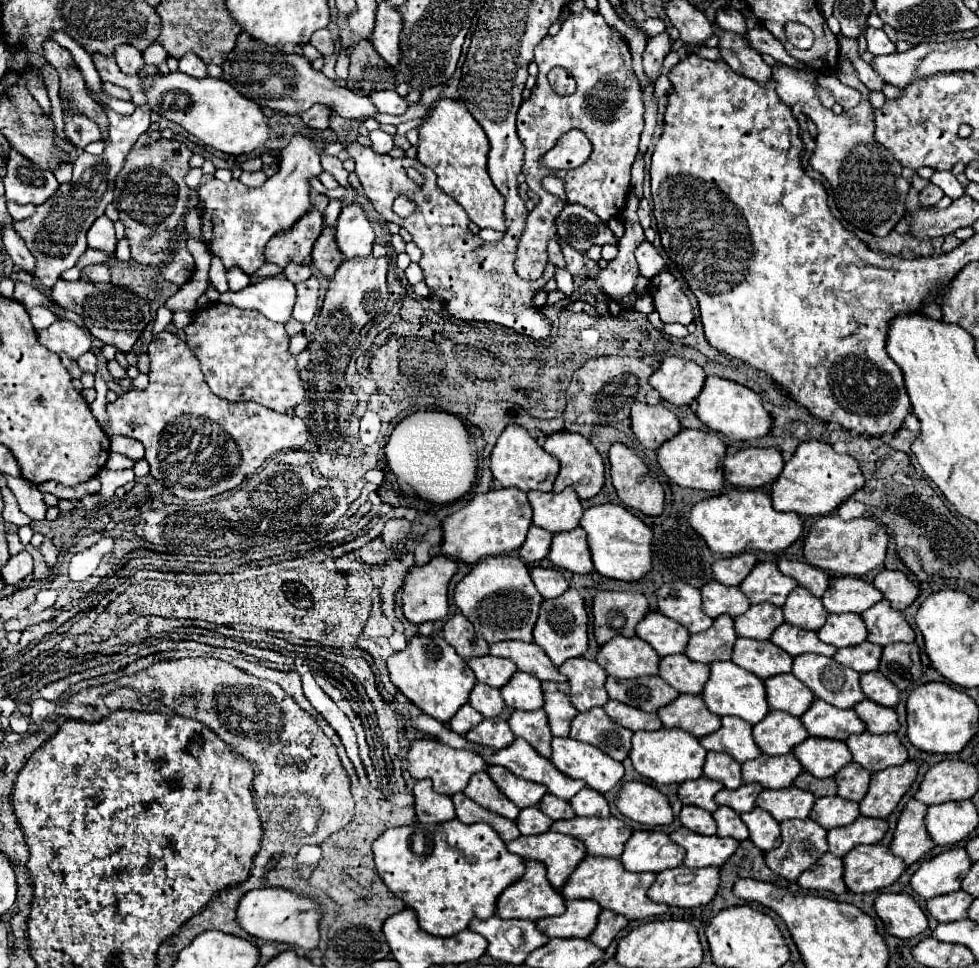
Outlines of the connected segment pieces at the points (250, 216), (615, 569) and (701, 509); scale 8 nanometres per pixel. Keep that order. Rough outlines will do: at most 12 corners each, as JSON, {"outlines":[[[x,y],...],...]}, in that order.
{"outlines":[[[295,133],[263,187],[207,177],[203,241],[253,275],[265,245],[311,207],[321,155]],[[593,505],[579,525],[595,571],[637,581],[653,531],[621,505]],[[759,489],[693,505],[713,553],[779,551],[803,521]]]}

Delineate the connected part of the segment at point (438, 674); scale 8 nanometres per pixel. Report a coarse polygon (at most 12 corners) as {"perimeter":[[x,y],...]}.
{"perimeter":[[439,633],[387,659],[395,687],[441,723],[477,683]]}

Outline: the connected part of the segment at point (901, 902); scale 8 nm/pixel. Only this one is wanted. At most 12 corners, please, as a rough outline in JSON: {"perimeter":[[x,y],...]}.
{"perimeter":[[881,893],[875,913],[885,931],[909,939],[927,929],[911,895]]}

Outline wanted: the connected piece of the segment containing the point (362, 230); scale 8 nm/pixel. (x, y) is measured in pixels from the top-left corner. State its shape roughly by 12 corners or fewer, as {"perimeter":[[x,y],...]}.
{"perimeter":[[359,203],[341,209],[335,229],[347,259],[371,255],[375,231]]}

